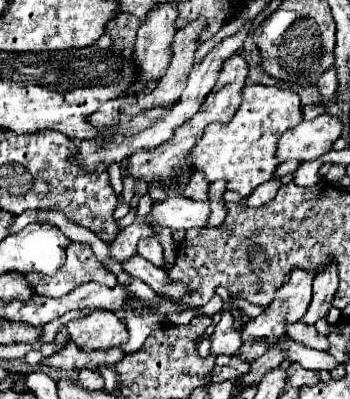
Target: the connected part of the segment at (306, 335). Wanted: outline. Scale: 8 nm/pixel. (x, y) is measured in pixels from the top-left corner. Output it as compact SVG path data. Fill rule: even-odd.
M297 321L297 325L287 325L287 337L297 341L297 343L303 343L311 349L319 349L319 351L327 351L329 349L329 341L327 337L319 335L315 327L309 327L309 325L303 325Z

